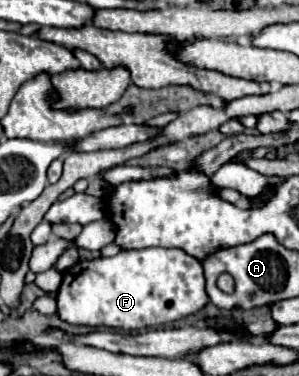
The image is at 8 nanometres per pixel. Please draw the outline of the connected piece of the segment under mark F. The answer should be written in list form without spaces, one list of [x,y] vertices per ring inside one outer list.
[[[144,248],[136,252],[118,252],[112,258],[98,258],[74,264],[70,270],[62,272],[62,284],[58,288],[56,302],[60,318],[70,324],[140,330],[172,322],[178,318],[186,318],[198,312],[208,302],[208,296],[204,290],[202,264],[198,264],[196,258],[188,256],[178,248]]]

